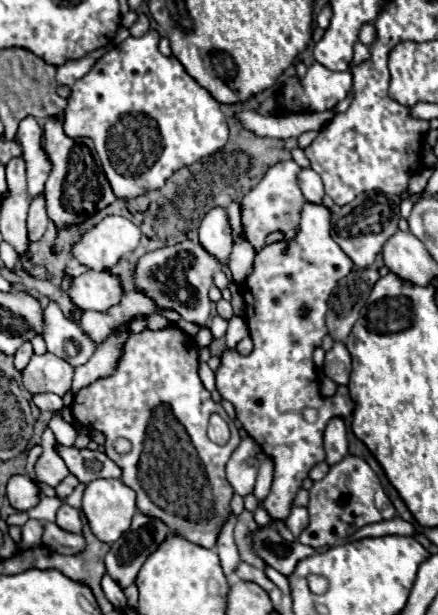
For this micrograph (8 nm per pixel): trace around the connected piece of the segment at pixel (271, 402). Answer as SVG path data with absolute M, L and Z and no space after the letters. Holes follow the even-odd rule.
M304 202L302 220L298 224L298 236L294 236L294 240L282 240L282 232L274 232L274 236L268 236L264 248L256 252L250 276L242 284L242 296L246 302L246 322L254 340L254 350L250 356L240 356L238 352L224 352L222 366L216 370L216 388L222 398L232 402L236 416L248 436L254 438L274 462L272 490L262 502L272 518L288 518L292 500L300 490L302 482L308 478L308 472L324 460L322 432L328 420L334 416L346 418L354 410L354 402L350 400L347 386L338 386L336 394L330 398L320 396L316 386L316 370L312 364L312 352L322 344L322 338L326 336L324 316L328 310L328 296L334 290L336 282L348 276L350 270L352 260L340 250L340 246L330 236L330 210L322 204ZM304 408L314 408L318 412L316 422L304 420Z

